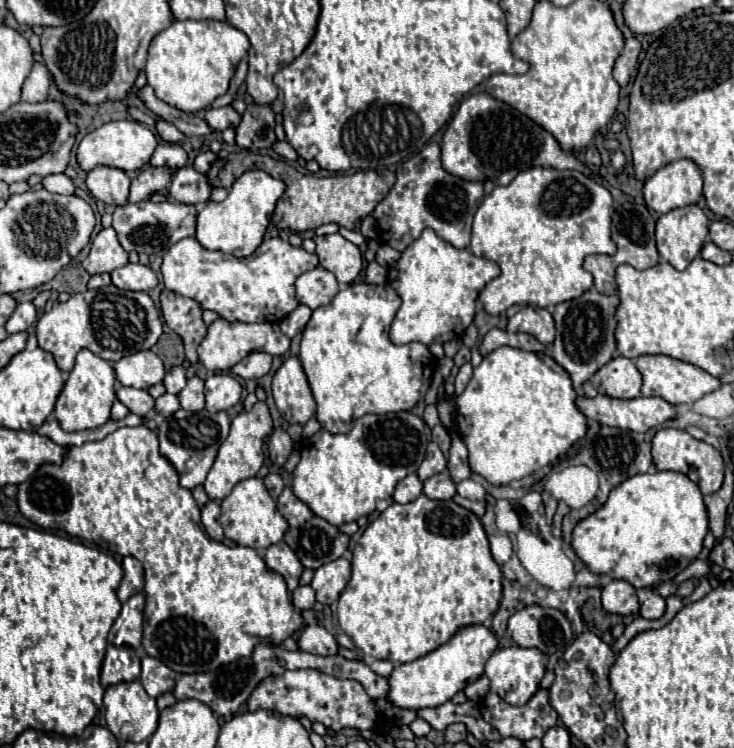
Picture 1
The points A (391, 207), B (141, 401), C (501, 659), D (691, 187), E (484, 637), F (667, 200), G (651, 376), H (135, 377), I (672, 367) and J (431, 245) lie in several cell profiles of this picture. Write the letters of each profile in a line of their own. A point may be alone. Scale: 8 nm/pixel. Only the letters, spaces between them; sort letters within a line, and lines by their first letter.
A
B
C
D F
E
G I
H
J

